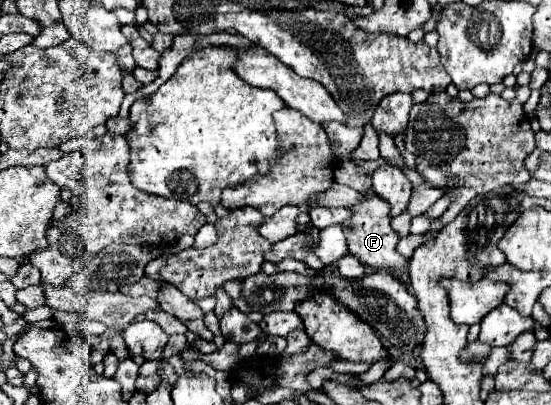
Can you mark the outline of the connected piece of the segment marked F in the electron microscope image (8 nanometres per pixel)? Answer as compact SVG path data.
M366 191L366 195L368 195L366 205L358 205L358 209L352 209L352 219L348 221L348 225L354 227L354 229L350 229L350 237L348 237L348 251L360 263L364 263L368 267L404 271L404 267L408 265L408 259L404 259L396 251L396 243L400 241L400 237L390 225L390 205L388 205L388 201L382 201L378 195L374 195L370 191Z

